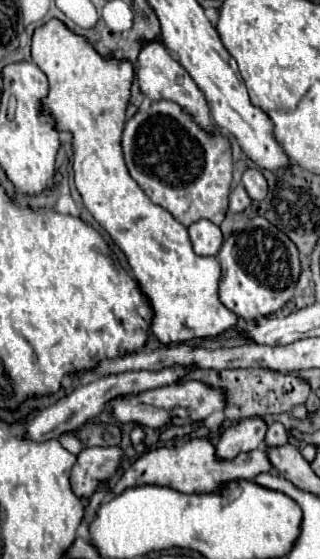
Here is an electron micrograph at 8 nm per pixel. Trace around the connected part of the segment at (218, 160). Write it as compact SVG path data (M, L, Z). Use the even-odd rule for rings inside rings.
M153 101L125 123L121 147L129 175L155 205L169 211L185 227L199 219L221 225L229 209L233 171L231 145L221 133L205 133L173 101Z

